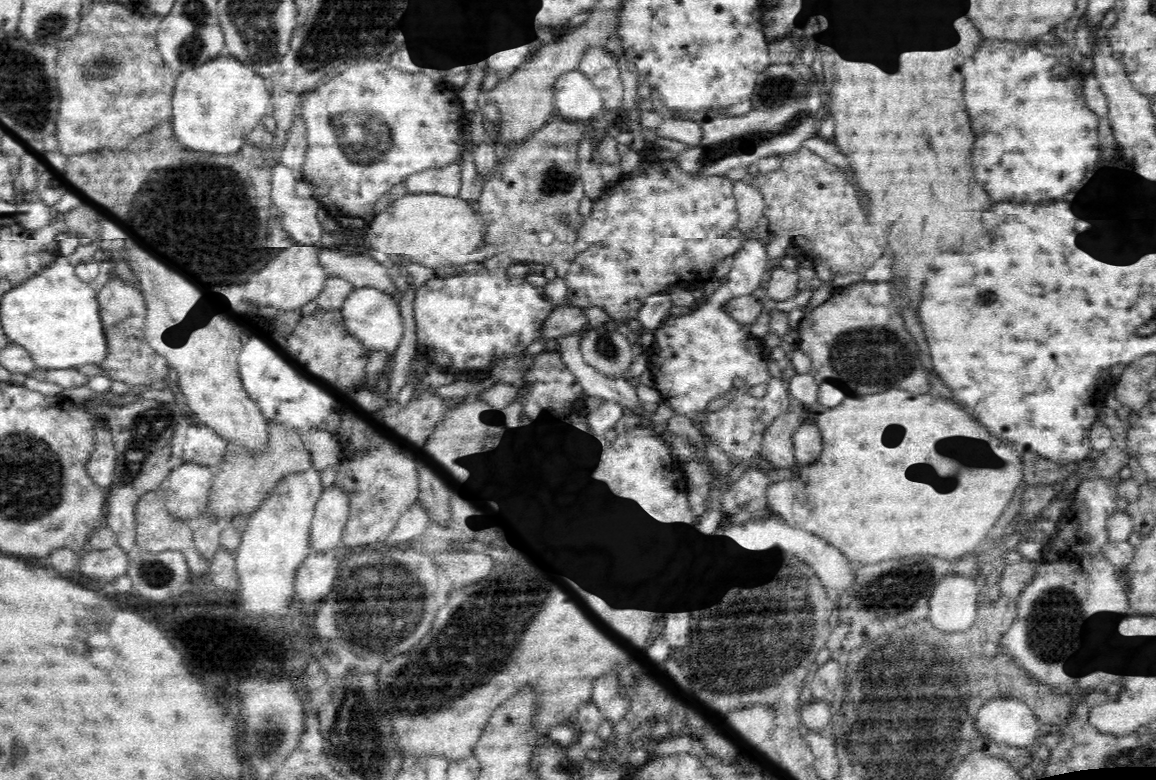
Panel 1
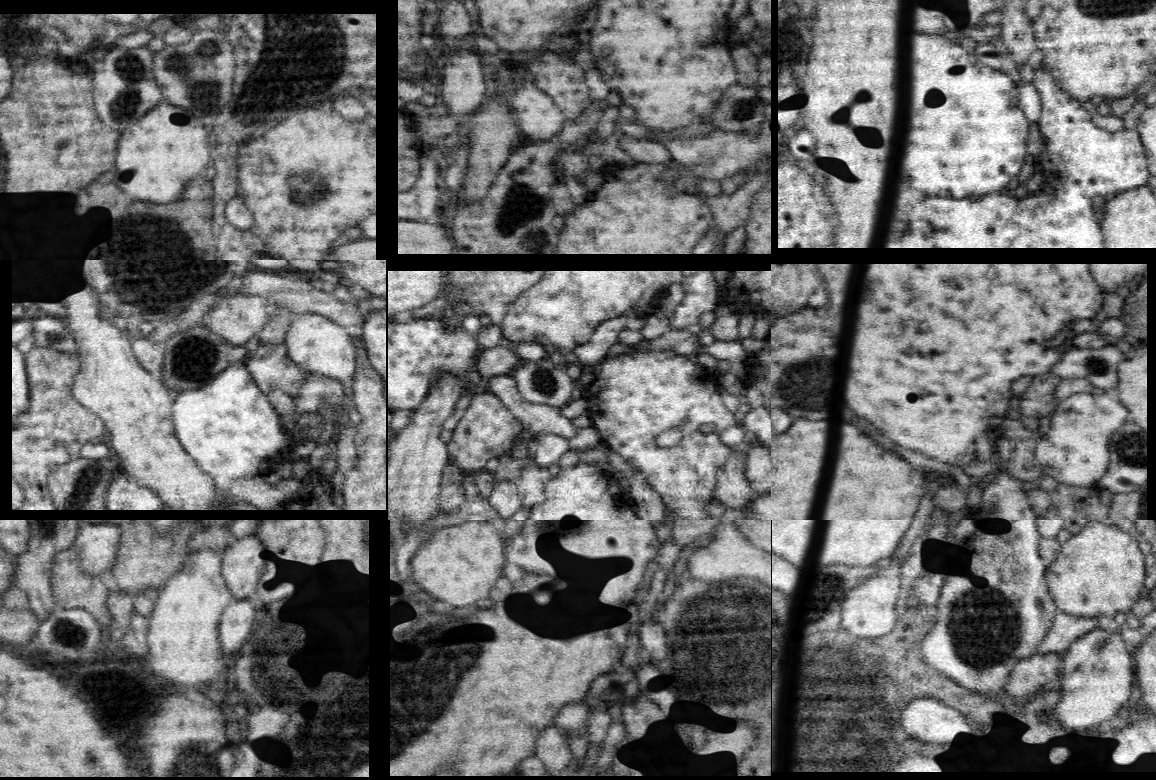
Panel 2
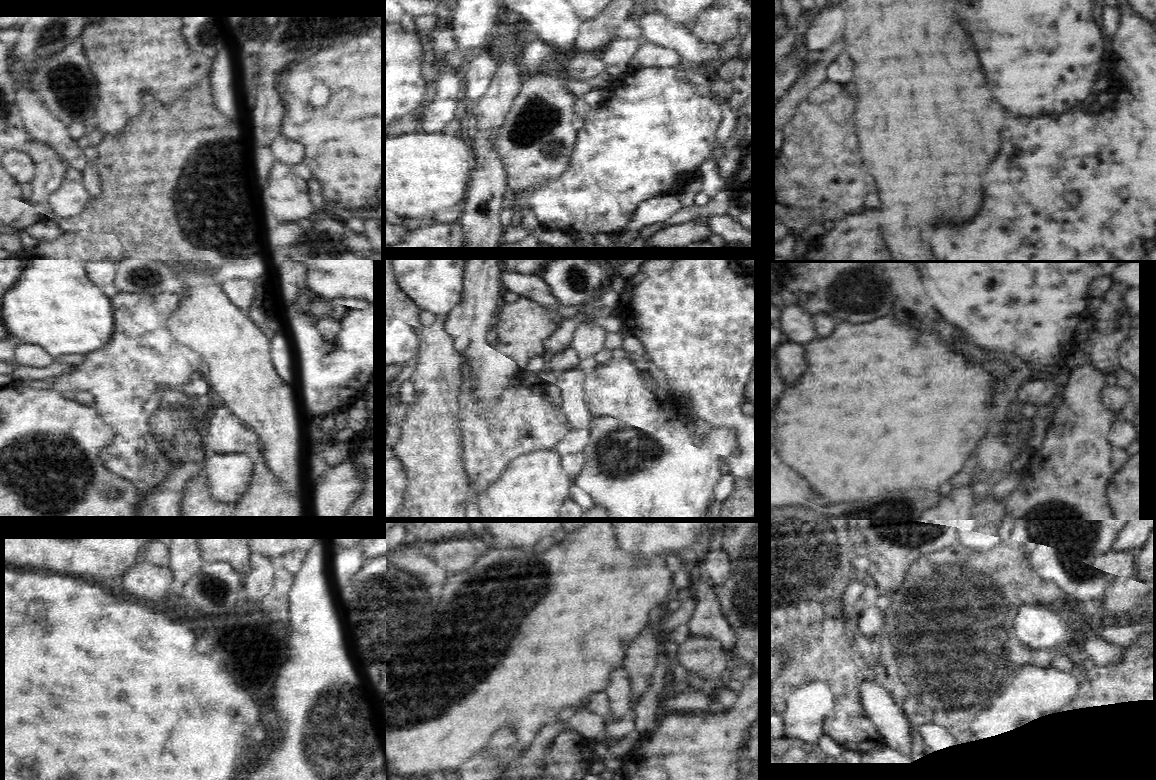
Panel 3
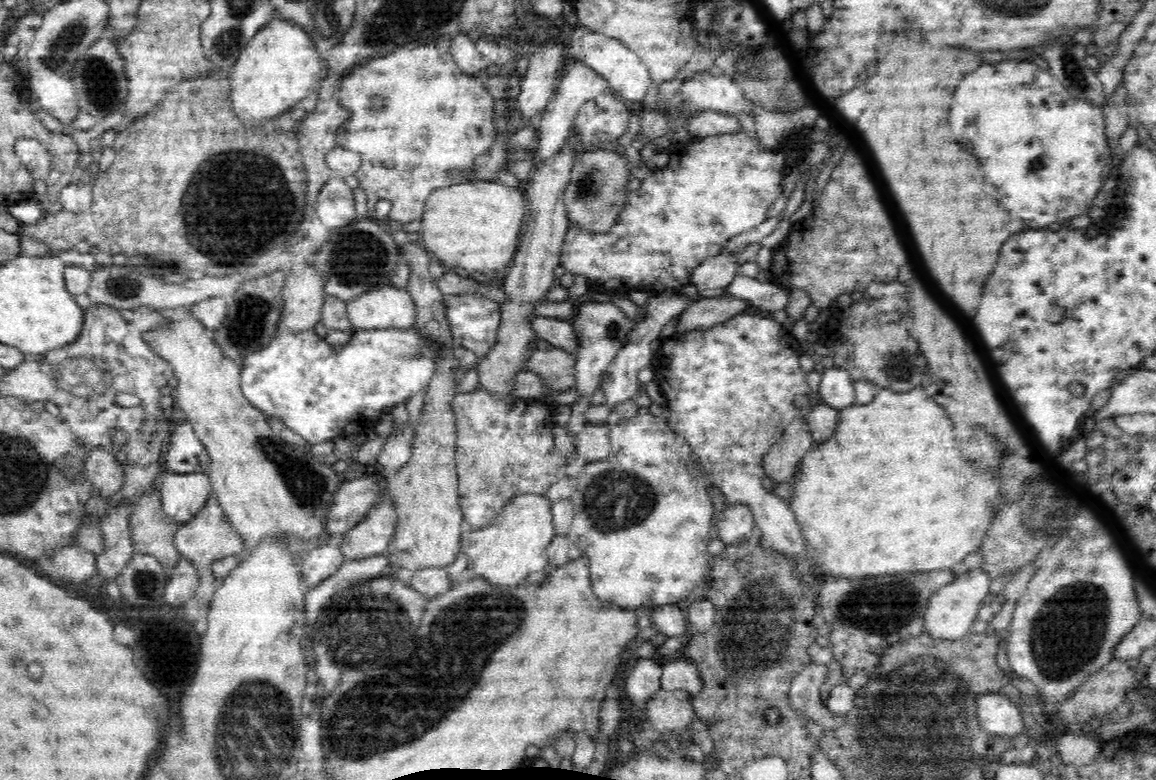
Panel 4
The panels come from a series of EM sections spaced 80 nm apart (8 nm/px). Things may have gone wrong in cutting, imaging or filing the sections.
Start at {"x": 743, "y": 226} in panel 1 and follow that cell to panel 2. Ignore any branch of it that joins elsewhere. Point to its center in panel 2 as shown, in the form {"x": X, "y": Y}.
{"x": 730, "y": 212}

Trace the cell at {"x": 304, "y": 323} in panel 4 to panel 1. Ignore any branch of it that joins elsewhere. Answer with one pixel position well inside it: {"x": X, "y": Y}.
{"x": 294, "y": 278}

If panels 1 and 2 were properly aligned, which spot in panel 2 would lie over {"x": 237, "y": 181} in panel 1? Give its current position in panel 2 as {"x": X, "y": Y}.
{"x": 183, "y": 230}

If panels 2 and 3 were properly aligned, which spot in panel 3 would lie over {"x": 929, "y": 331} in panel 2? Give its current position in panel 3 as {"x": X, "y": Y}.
{"x": 1033, "y": 231}

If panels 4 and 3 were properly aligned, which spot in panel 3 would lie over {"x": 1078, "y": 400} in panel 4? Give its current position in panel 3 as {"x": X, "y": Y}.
{"x": 1076, "y": 284}

